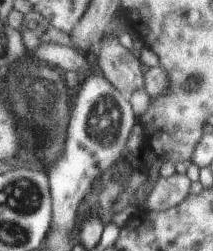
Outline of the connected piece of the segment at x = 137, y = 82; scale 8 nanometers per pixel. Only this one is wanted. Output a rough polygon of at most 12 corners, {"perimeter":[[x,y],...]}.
{"perimeter":[[107,33],[102,75],[129,95],[146,88],[145,66]]}

